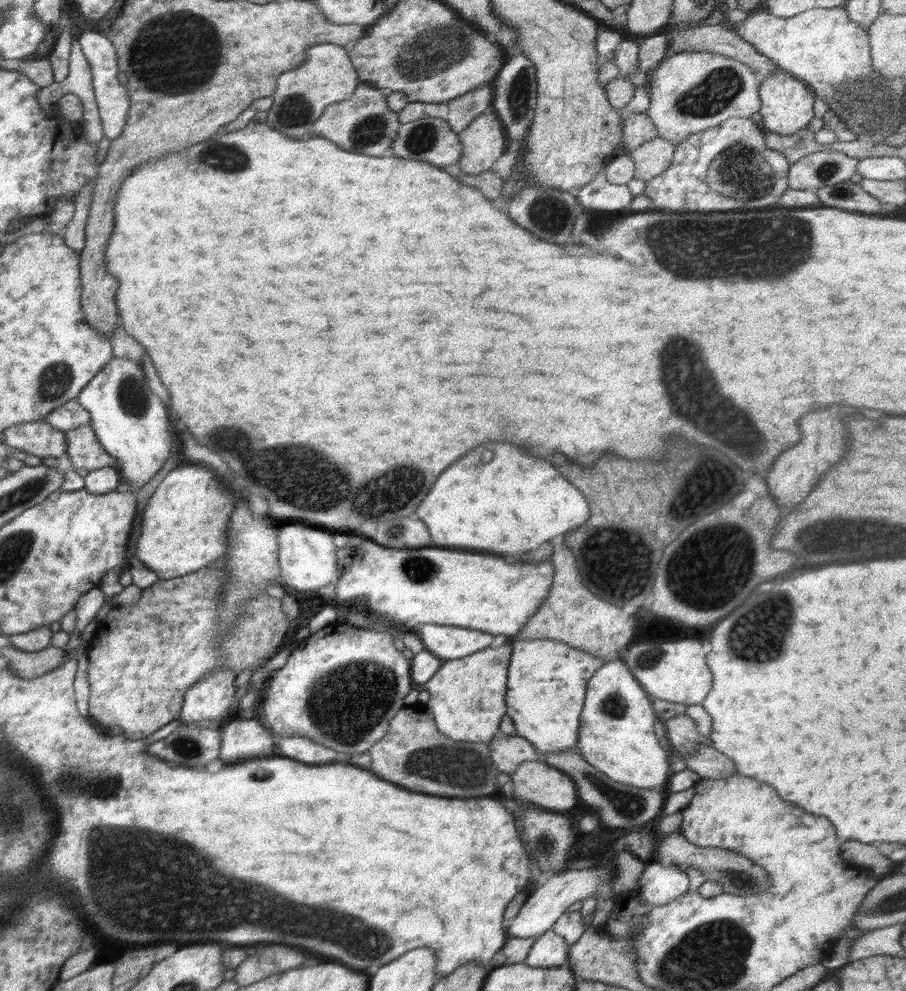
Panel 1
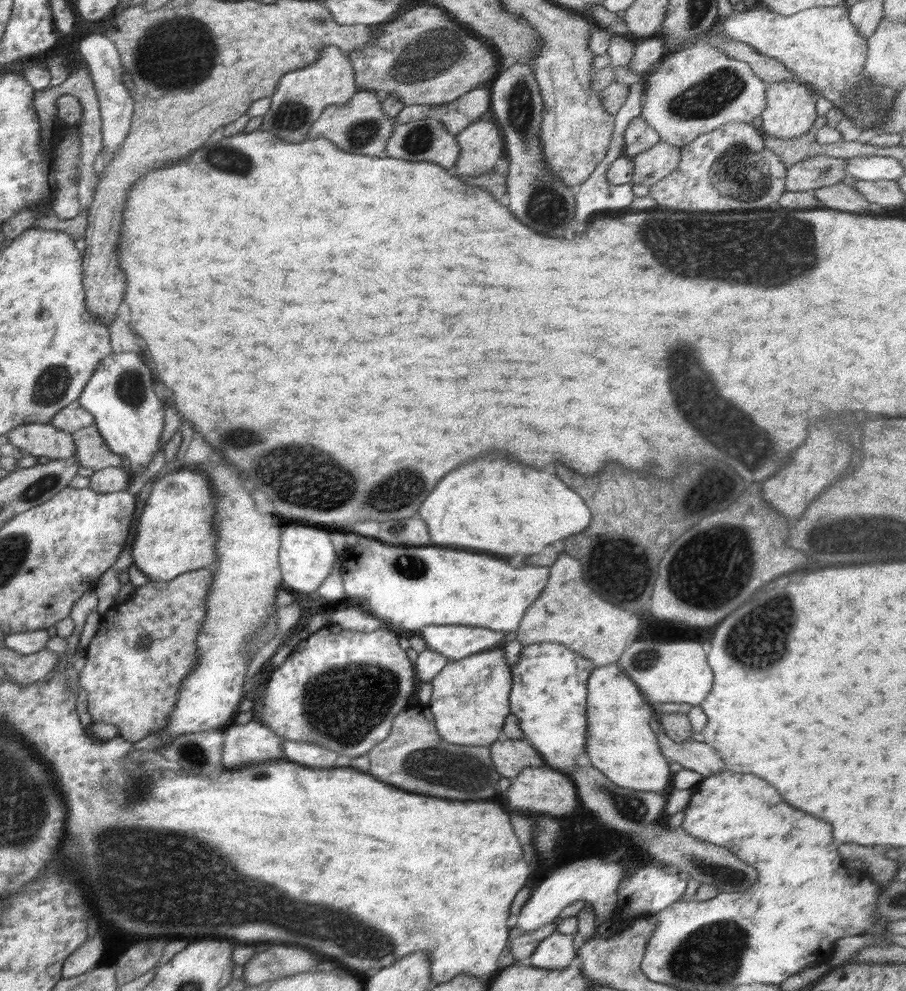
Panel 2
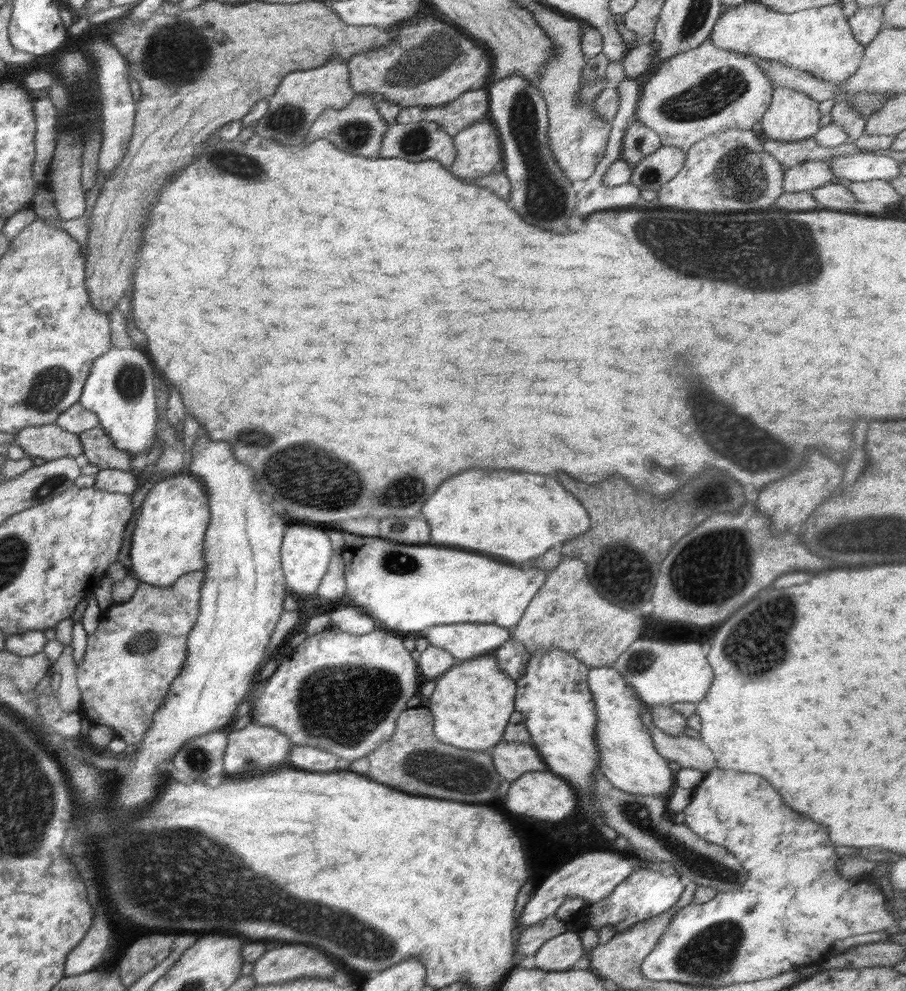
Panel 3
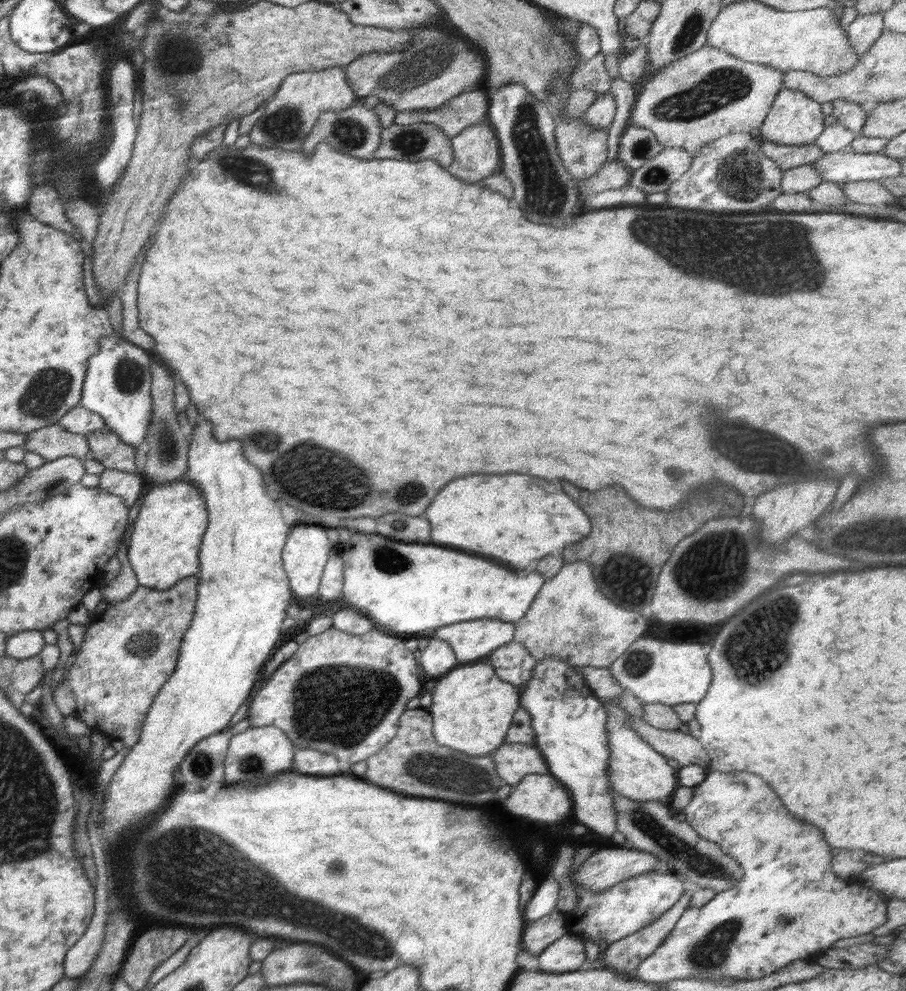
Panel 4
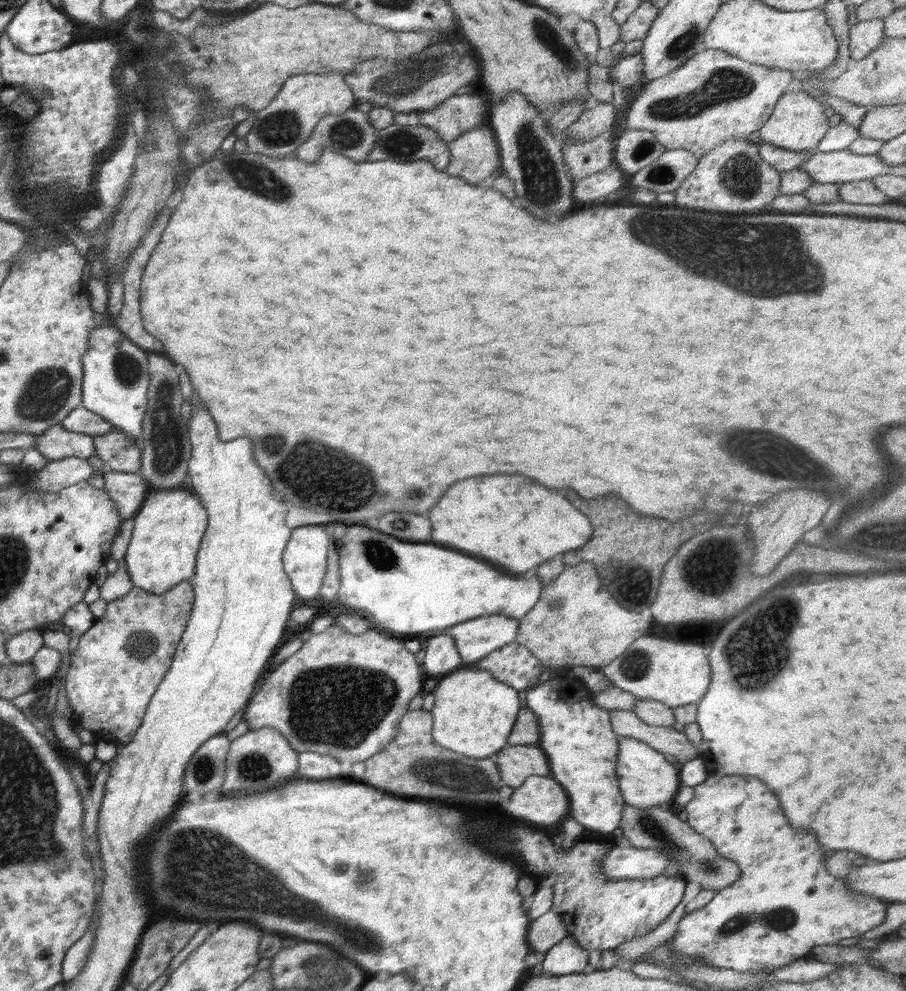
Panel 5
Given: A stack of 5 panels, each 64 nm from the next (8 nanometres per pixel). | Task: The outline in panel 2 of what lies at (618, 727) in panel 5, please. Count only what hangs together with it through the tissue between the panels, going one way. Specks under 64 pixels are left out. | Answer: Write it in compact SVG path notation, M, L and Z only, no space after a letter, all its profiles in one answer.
M662 730L657 733L660 752L672 762L679 762L682 767L702 774L703 778L723 772L724 758L709 744L688 739L678 743Z

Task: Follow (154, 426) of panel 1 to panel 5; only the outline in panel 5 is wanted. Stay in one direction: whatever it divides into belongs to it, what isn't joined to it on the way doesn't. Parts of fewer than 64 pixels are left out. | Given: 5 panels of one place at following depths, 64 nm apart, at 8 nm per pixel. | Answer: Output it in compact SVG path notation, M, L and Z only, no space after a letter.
M100 325L88 333L88 351L84 354L82 406L102 416L116 430L136 440L142 432L144 415L147 414L147 390L150 384L146 351L128 340L114 326Z

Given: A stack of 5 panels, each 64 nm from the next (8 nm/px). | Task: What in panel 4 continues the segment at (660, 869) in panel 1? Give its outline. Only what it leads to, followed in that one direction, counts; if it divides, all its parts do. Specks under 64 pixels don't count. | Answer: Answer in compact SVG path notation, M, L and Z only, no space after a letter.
M661 870L634 876L602 891L592 891L588 887L575 888L574 892L578 896L576 908L562 914L567 934L578 936L583 941L588 938L598 945L602 942L614 944L624 936L642 930L644 926L658 920L664 912L668 912L682 894L686 894L682 883L683 877Z

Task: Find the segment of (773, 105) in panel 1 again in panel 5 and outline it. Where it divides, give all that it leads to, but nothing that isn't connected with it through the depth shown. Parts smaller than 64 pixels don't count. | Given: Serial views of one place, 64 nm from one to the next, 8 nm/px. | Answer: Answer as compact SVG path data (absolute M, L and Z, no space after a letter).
M789 92L784 94L770 115L770 118L759 129L761 143L774 147L790 150L790 152L810 152L817 149L822 136L828 132L829 116L824 113L824 104L814 99L810 94Z

